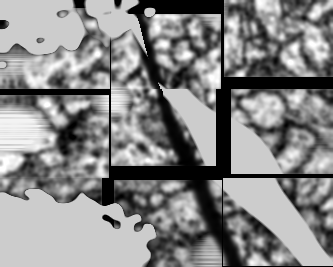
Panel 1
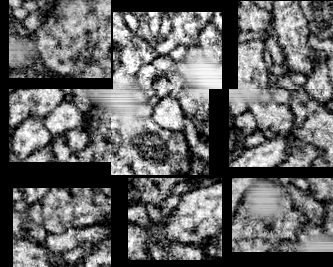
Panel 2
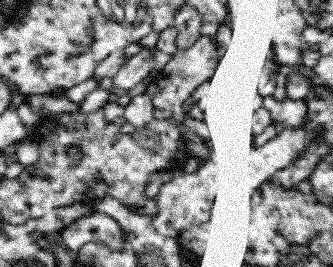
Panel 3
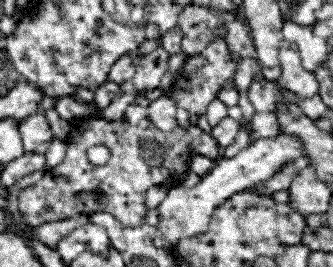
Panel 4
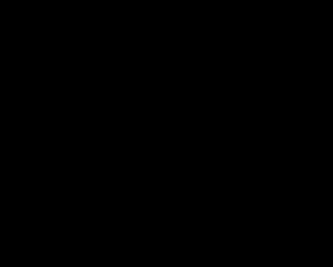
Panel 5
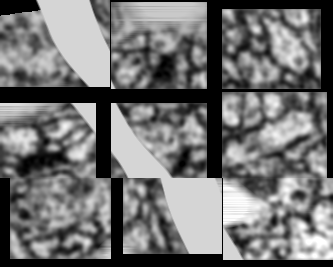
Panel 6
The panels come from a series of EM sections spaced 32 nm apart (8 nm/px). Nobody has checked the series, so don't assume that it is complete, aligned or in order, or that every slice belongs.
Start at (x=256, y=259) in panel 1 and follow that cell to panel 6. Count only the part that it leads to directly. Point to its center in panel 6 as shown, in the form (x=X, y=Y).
(x=324, y=220)

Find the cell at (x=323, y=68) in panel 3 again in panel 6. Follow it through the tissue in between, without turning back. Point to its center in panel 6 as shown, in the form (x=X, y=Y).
(x=286, y=48)

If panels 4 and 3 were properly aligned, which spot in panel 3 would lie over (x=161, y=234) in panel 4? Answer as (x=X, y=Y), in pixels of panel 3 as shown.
(x=165, y=221)

